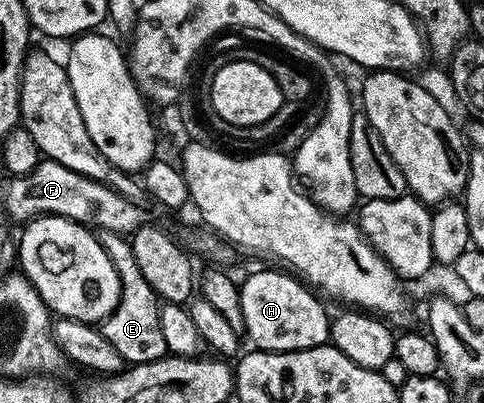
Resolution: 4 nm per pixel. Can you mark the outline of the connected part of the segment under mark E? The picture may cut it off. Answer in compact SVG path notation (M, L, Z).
M99 231L97 238L105 253L109 253L117 269L117 277L121 281L121 297L113 313L109 313L101 323L105 341L109 341L109 345L113 345L117 353L121 353L124 364L127 365L162 359L168 354L168 349L165 336L161 334L160 304L149 281L145 281L145 277L141 277L141 269L137 269L137 261L133 257L130 242L115 231Z

